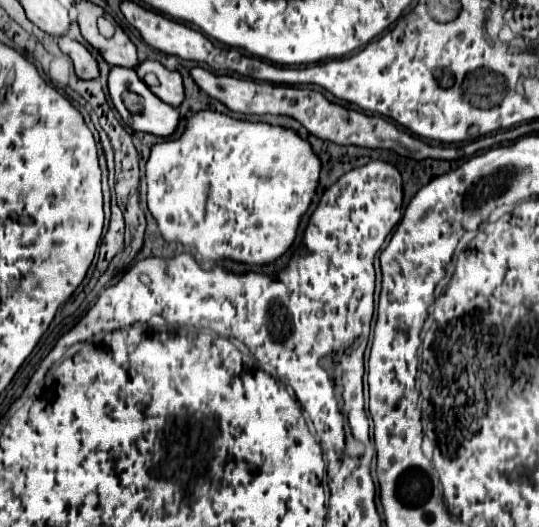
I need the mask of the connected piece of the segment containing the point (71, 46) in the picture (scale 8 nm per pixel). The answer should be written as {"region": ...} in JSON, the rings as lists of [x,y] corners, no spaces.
{"region":[[[64,35],[64,37],[58,37],[58,47],[62,53],[66,53],[74,61],[74,69],[76,69],[76,75],[80,79],[98,77],[96,61],[84,45],[80,45],[78,41],[72,41],[68,35]]]}

